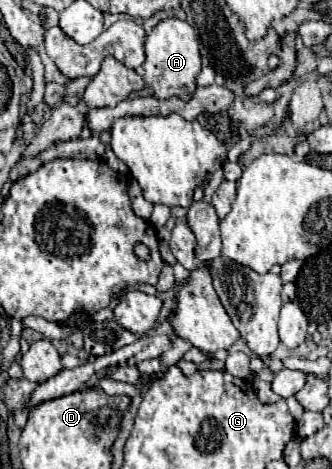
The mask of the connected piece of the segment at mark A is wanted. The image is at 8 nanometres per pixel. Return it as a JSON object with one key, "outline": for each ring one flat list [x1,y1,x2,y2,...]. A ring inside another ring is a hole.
{"outline":[[163,19,145,41,145,63,143,63,143,81,153,89,157,99,179,97,189,101,195,93,195,79,201,71,201,55,199,55,199,39,195,29,181,19]]}

